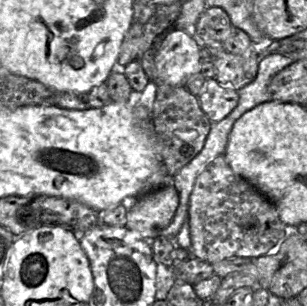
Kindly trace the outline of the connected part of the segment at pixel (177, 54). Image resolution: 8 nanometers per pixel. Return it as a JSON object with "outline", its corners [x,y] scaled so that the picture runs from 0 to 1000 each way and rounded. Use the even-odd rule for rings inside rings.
{"outline":[[[550,98],[508,160],[508,275],[603,281],[619,248],[651,232],[648,167],[645,141],[609,101]]]}

